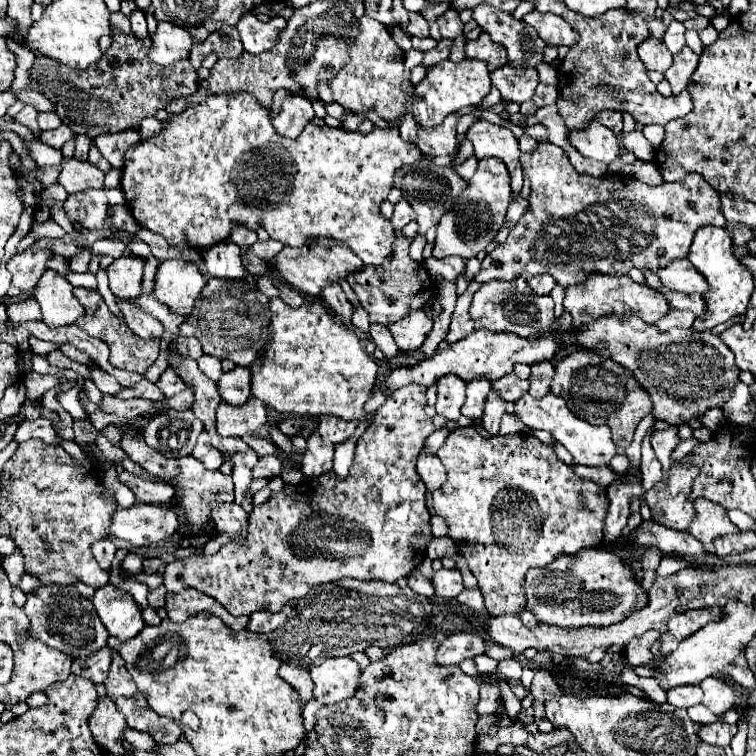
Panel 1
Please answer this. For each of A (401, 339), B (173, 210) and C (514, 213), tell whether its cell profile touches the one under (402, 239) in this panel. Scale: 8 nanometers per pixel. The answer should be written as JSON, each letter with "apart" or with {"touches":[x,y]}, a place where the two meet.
{"A":{"touches":[404,316]},"B":{"touches":[387,257]},"C":"apart"}

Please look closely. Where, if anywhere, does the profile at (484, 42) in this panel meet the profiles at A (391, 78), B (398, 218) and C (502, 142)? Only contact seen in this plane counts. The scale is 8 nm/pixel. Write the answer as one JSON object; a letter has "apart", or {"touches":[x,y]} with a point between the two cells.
{"A":"apart","B":"apart","C":"apart"}

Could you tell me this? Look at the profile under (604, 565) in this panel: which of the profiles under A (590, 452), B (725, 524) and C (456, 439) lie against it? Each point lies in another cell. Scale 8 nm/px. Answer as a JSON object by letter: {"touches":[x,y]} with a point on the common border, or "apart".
{"A":"apart","B":"apart","C":{"touches":[547,565]}}

